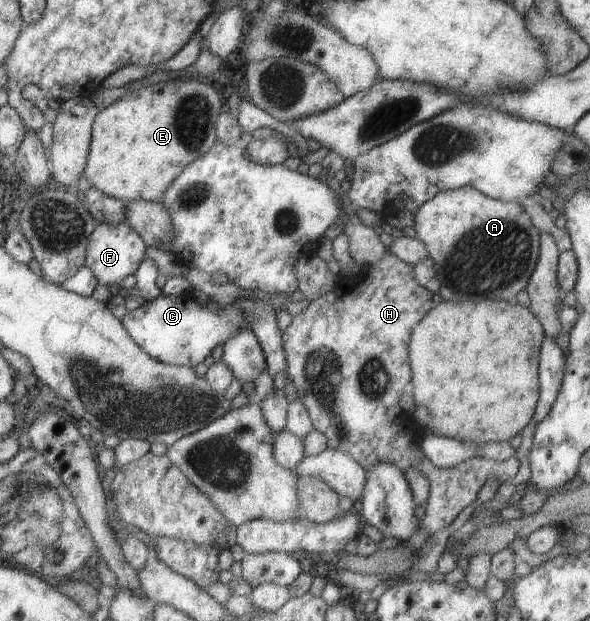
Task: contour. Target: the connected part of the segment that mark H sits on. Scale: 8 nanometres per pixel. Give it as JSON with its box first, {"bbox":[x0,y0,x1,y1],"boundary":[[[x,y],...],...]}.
{"bbox":[281,252,519,535],"boundary":[[[387,252],[378,262],[374,262],[374,264],[363,269],[357,275],[350,275],[345,279],[341,279],[332,290],[328,290],[326,294],[322,294],[322,296],[318,296],[315,300],[310,301],[306,310],[302,310],[300,314],[296,314],[296,316],[292,318],[290,325],[281,335],[288,379],[294,383],[297,398],[304,404],[313,430],[320,432],[320,435],[325,437],[327,448],[346,452],[351,459],[356,460],[356,462],[362,466],[364,471],[372,470],[372,466],[374,466],[376,462],[392,462],[392,464],[396,464],[396,468],[403,474],[408,468],[416,468],[416,470],[420,470],[420,472],[426,476],[429,483],[429,496],[427,497],[424,507],[425,515],[418,522],[418,530],[424,530],[424,532],[427,532],[429,535],[450,525],[466,506],[476,504],[478,490],[480,490],[486,482],[496,482],[496,484],[501,485],[503,482],[506,482],[506,480],[510,480],[510,478],[514,477],[519,467],[518,459],[515,455],[512,455],[508,460],[504,460],[504,462],[473,457],[457,463],[452,467],[437,468],[430,463],[430,460],[422,453],[421,448],[414,444],[414,430],[408,428],[408,426],[410,426],[410,418],[406,418],[406,414],[402,412],[398,402],[400,402],[402,392],[408,390],[406,384],[410,382],[410,366],[408,366],[408,342],[410,339],[410,332],[412,328],[422,320],[424,314],[433,308],[432,295],[432,293],[422,288],[422,286],[417,284],[416,280],[412,278],[412,268],[410,268],[410,265]]]}

